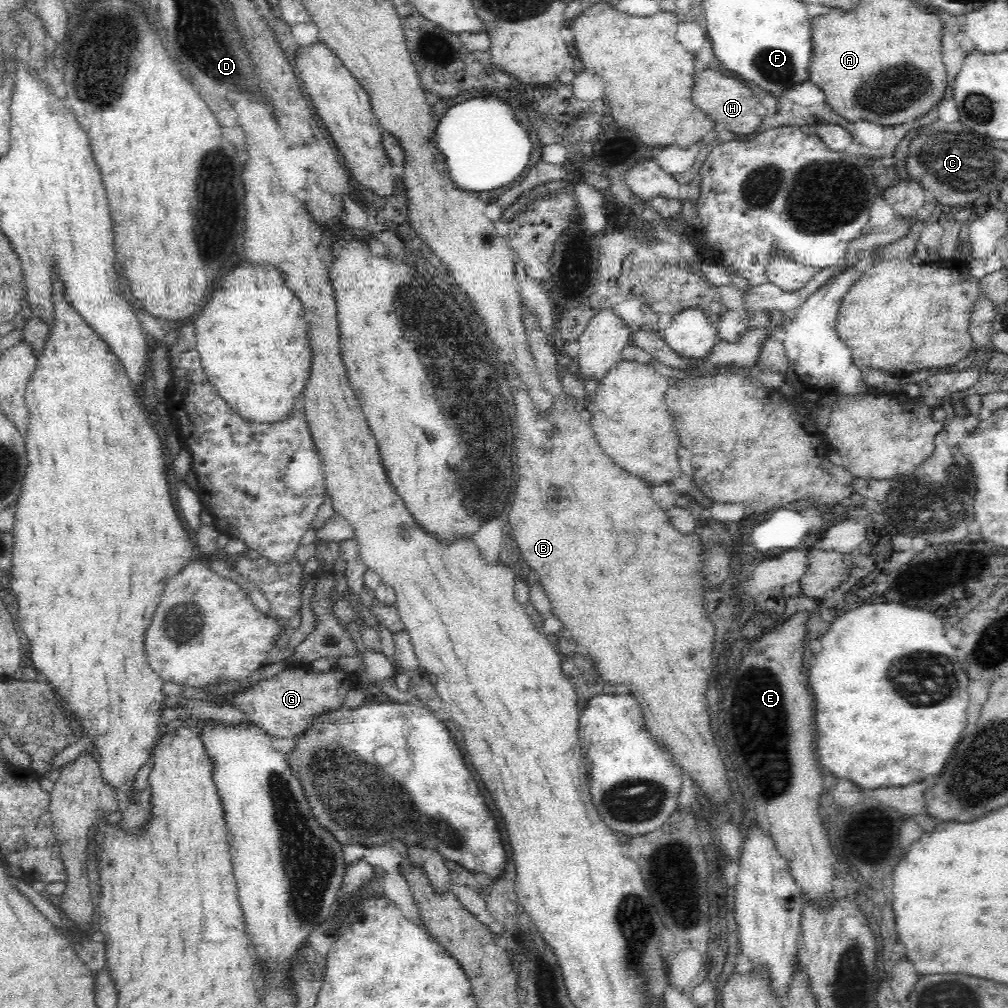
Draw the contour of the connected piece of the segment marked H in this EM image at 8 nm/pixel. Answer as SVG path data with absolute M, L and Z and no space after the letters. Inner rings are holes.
M706 69L700 71L700 80L694 84L692 100L694 104L704 110L704 112L720 126L721 129L730 131L734 134L752 134L762 124L763 111L760 101L754 95L750 88L742 86L738 80L728 78L728 74L722 71Z

